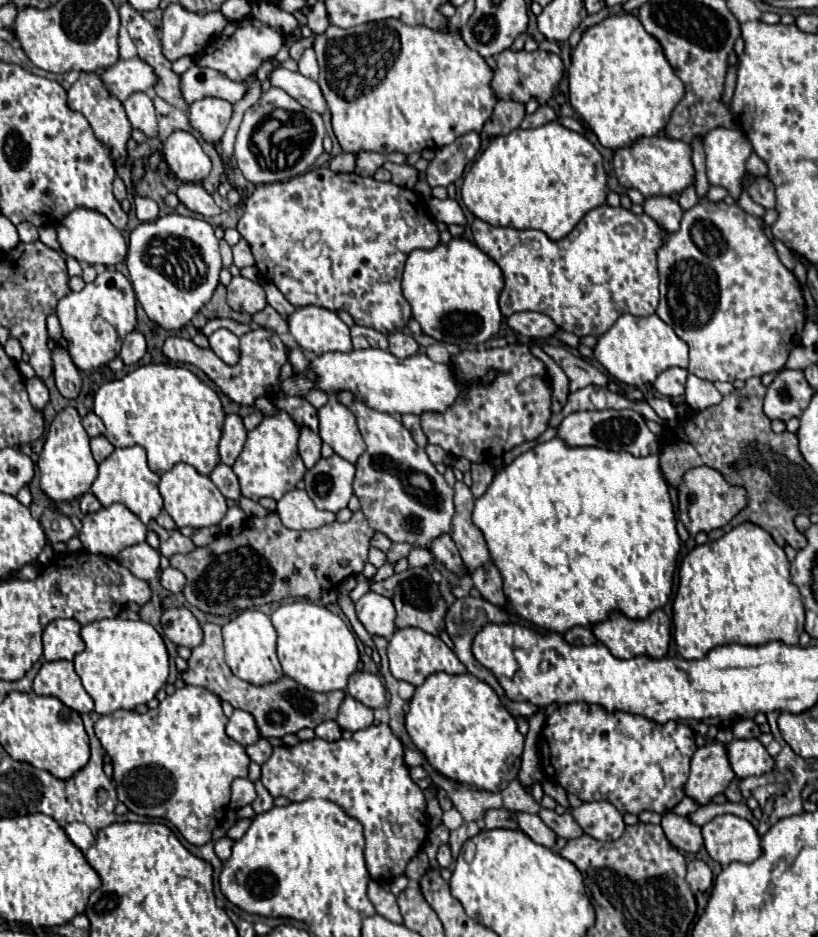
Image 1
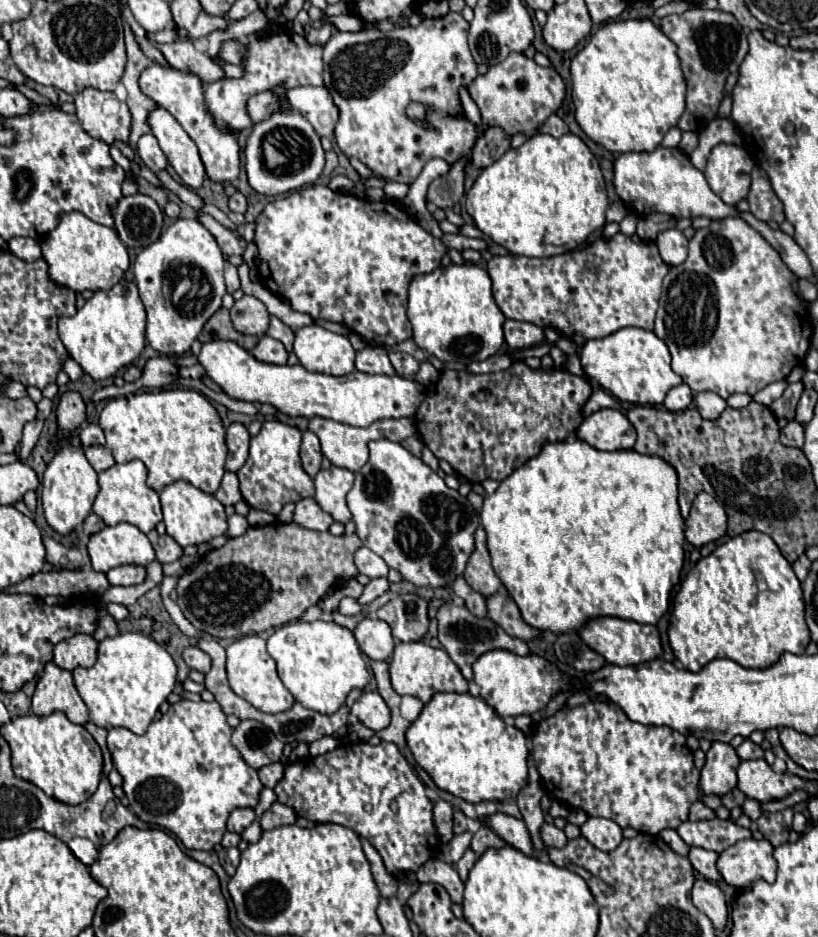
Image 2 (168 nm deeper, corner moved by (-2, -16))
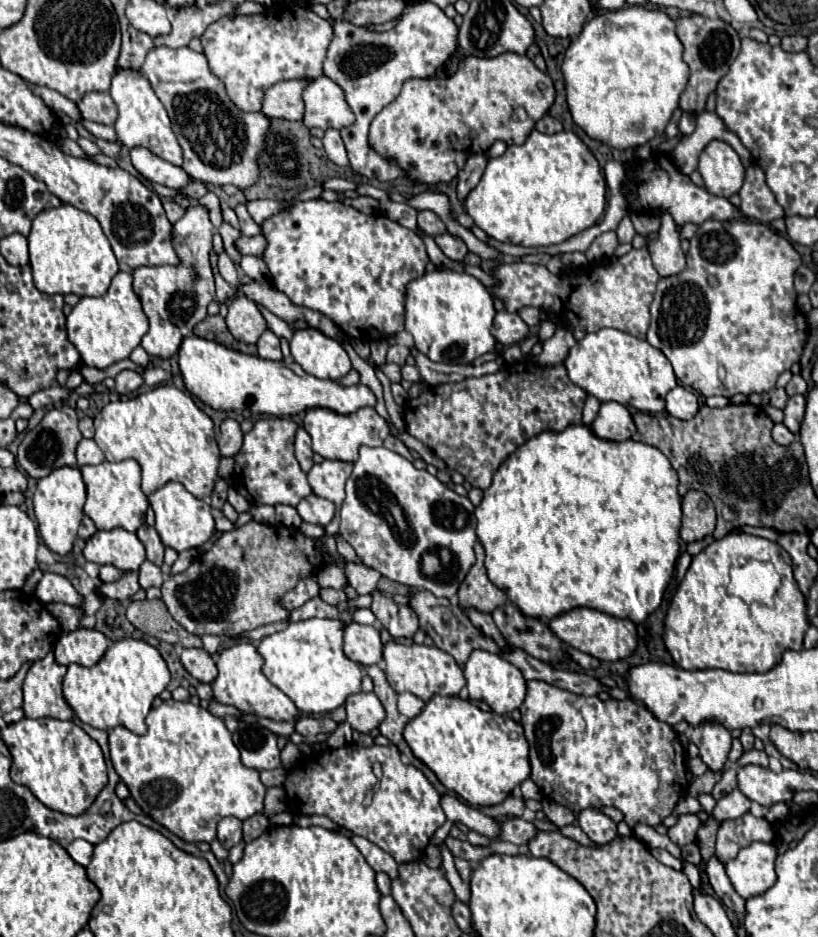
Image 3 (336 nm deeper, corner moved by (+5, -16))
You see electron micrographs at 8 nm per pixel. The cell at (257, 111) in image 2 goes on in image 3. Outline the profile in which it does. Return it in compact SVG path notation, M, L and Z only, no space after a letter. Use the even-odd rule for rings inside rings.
M285 80L265 92L263 114L273 120L303 120L303 88L311 80Z

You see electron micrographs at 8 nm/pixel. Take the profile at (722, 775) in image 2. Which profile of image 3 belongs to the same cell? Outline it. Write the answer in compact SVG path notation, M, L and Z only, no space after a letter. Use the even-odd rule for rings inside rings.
M719 722L699 724L691 730L691 740L699 748L701 760L711 770L723 770L727 754L731 750L731 732Z

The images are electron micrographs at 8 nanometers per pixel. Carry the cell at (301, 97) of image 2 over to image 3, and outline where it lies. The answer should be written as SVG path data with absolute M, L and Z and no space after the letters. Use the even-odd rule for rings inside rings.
M321 76L319 80L313 80L305 92L305 116L303 122L309 128L345 128L355 122L355 114L351 112L343 90L339 84L329 80L327 76Z

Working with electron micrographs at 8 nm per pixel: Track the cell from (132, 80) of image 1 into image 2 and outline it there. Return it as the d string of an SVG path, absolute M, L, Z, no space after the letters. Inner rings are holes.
M158 64L148 66L138 80L138 86L142 90L142 94L146 94L148 98L152 98L158 106L166 108L178 122L180 126L186 130L186 134L196 142L198 150L200 150L200 158L204 162L206 174L210 180L214 182L226 182L226 180L234 180L240 172L240 148L236 142L236 134L224 128L218 128L212 118L206 112L204 106L204 96L202 96L202 82L196 76L184 74L176 68L164 68Z

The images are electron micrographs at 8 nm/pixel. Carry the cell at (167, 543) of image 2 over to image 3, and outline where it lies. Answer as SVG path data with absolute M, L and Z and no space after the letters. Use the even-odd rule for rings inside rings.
M143 524L137 530L137 538L143 542L143 546L147 550L147 560L153 562L155 566L161 566L163 564L163 550L165 550L165 546L163 546L157 530L153 526L149 526L149 524Z

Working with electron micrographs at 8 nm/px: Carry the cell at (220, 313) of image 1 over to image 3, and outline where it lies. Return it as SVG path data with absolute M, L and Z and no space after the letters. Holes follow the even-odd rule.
M217 314L217 316L207 316L203 318L197 326L195 326L195 334L201 336L201 338L207 338L207 340L215 340L227 348L233 348L237 352L243 352L243 354L257 354L257 348L253 344L243 344L243 342L237 342L227 326L225 326L225 320Z

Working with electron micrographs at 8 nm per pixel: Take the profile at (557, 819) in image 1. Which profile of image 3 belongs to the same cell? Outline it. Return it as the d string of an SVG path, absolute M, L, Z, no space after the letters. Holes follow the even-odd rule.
M513 818L513 820L507 820L501 824L501 830L499 830L499 838L505 840L505 842L511 842L511 844L525 844L529 842L533 836L537 834L537 828L523 820L523 818Z

